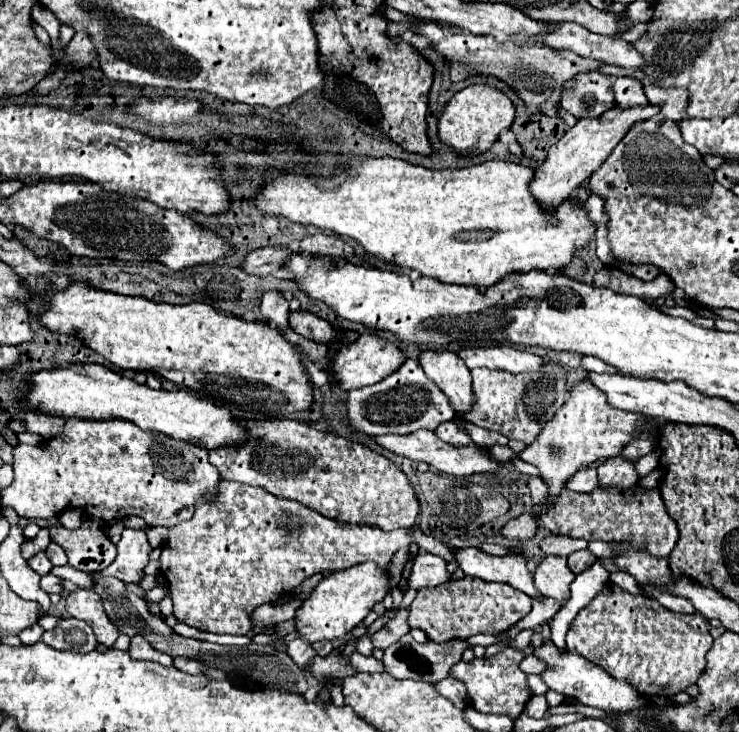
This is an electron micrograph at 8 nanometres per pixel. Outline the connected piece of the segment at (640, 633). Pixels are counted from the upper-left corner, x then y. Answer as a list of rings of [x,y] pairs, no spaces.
[[[607,582],[605,588],[585,606],[579,610],[571,628],[567,632],[567,650],[575,652],[593,664],[601,666],[613,678],[625,678],[635,686],[641,694],[651,696],[665,696],[671,698],[679,692],[685,692],[691,684],[697,684],[699,676],[705,670],[705,654],[711,648],[713,638],[705,626],[705,618],[695,614],[679,614],[663,608],[657,600],[649,600],[643,596],[633,596],[619,586]]]

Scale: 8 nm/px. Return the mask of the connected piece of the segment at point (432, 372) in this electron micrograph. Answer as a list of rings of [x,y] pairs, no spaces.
[[[427,350],[419,356],[427,378],[431,378],[437,388],[447,396],[457,416],[465,416],[475,406],[475,392],[471,382],[471,370],[453,352]]]

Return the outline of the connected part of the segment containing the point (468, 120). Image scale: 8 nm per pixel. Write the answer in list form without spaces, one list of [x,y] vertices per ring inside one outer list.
[[[483,82],[471,84],[457,92],[443,110],[439,118],[439,138],[461,154],[481,154],[491,148],[491,144],[499,138],[499,132],[503,128],[509,128],[513,124],[515,114],[517,108],[503,90]]]

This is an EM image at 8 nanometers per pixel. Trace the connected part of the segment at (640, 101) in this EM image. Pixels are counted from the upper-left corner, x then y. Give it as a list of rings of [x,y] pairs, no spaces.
[[[623,76],[615,78],[613,82],[613,92],[615,92],[615,102],[617,108],[633,108],[633,106],[649,106],[649,100],[643,92],[643,86],[637,78]]]

